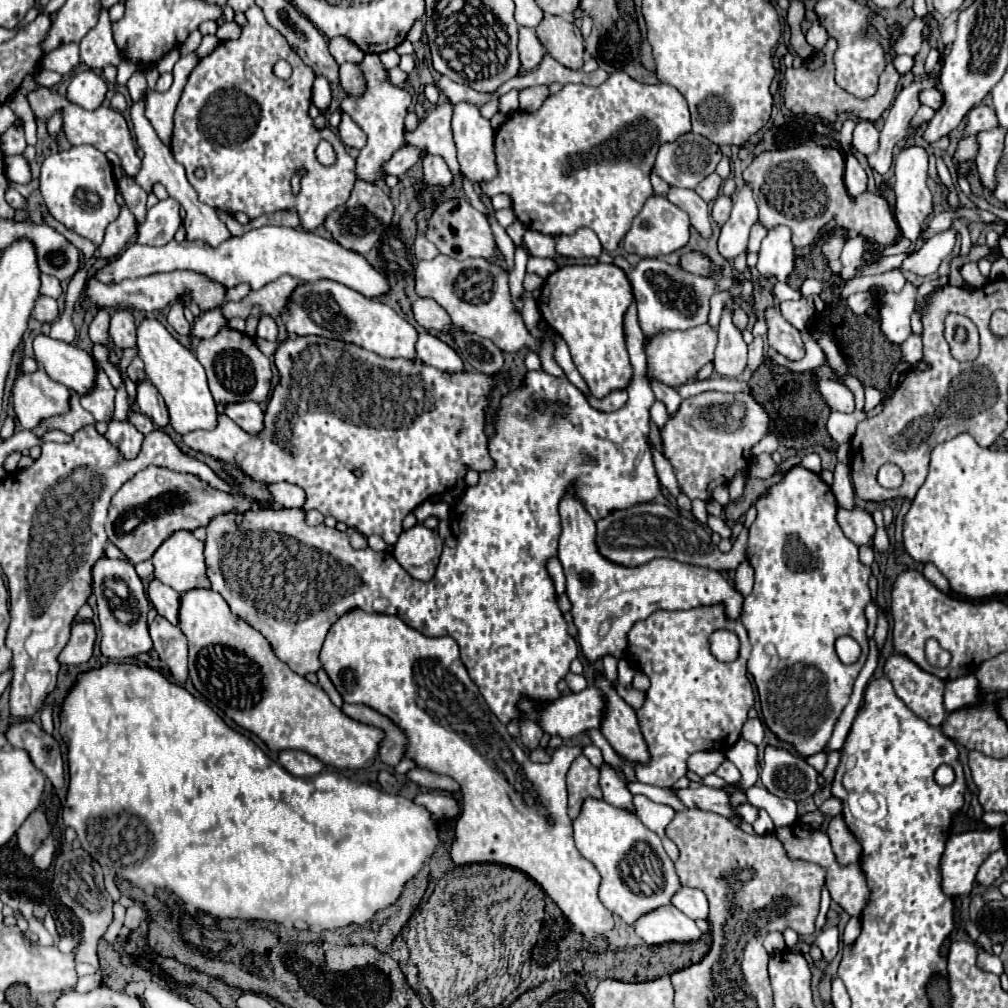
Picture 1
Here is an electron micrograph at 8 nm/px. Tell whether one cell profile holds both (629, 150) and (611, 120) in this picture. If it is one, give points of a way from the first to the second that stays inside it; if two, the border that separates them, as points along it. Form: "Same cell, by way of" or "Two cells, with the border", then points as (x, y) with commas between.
Same cell, by way of (620, 152)

